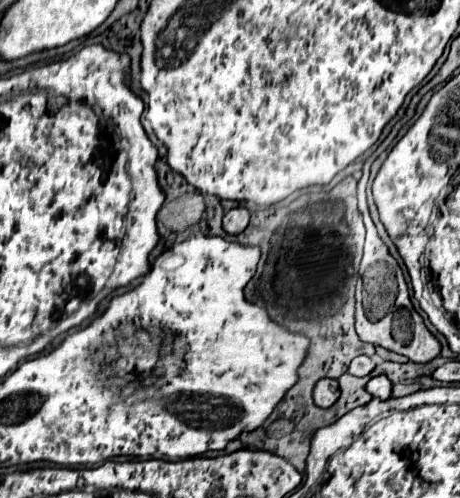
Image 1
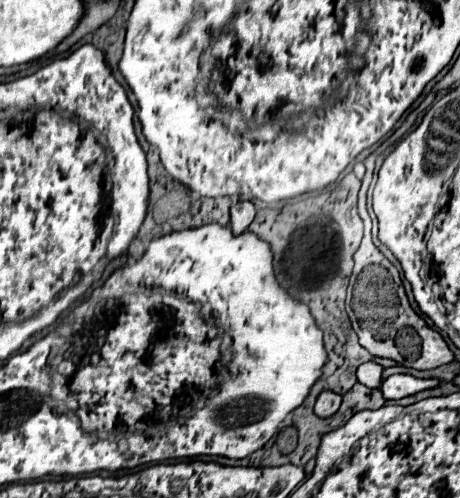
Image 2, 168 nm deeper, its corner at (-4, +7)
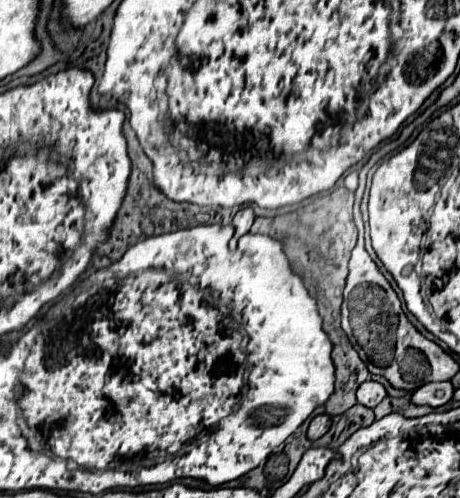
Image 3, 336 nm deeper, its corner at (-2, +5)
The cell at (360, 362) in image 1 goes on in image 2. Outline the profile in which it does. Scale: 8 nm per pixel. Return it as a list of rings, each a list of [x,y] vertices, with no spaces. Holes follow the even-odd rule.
[[[370,360],[370,362],[364,362],[364,364],[360,364],[360,368],[358,368],[358,380],[362,382],[362,384],[366,384],[368,388],[378,388],[380,386],[380,382],[382,382],[382,366],[380,364],[376,364],[374,360]]]

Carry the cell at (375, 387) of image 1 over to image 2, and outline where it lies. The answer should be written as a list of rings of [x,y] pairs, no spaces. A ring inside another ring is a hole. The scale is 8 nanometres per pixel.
[[[394,374],[382,382],[382,394],[386,400],[400,400],[408,394],[416,394],[420,390],[434,388],[438,384],[440,384],[440,380],[436,380],[436,378],[420,380],[420,378],[414,378],[410,374]]]

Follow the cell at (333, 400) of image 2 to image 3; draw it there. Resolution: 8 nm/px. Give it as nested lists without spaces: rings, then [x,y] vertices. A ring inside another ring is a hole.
[[[320,414],[320,416],[316,416],[316,418],[310,422],[306,436],[308,436],[308,440],[314,442],[314,440],[318,440],[320,436],[324,436],[324,434],[328,432],[328,428],[330,428],[330,416]]]

